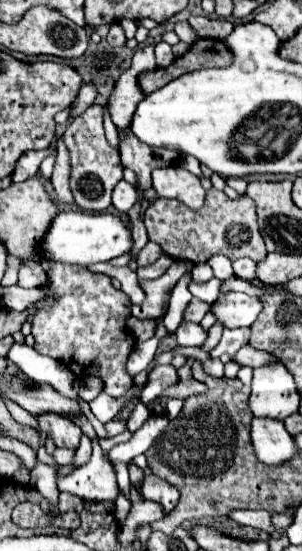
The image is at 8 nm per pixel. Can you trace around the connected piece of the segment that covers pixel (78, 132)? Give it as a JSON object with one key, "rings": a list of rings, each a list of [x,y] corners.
{"rings":[[[92,104],[82,116],[72,120],[64,132],[64,142],[70,150],[72,174],[70,174],[70,190],[76,206],[88,212],[104,212],[110,208],[110,194],[114,186],[122,180],[122,164],[120,154],[112,148],[104,136],[104,110],[100,104]]]}

